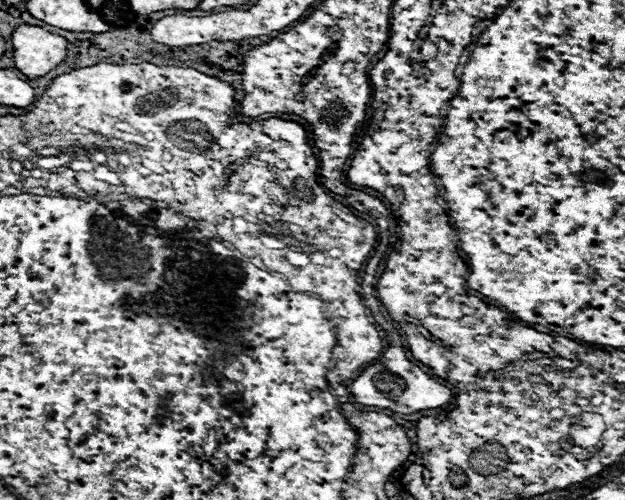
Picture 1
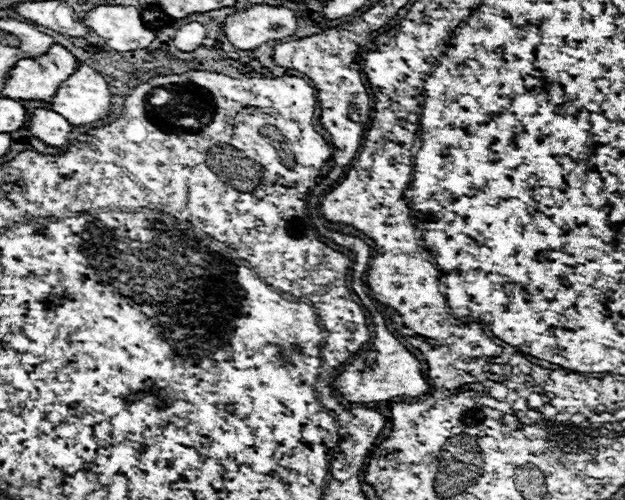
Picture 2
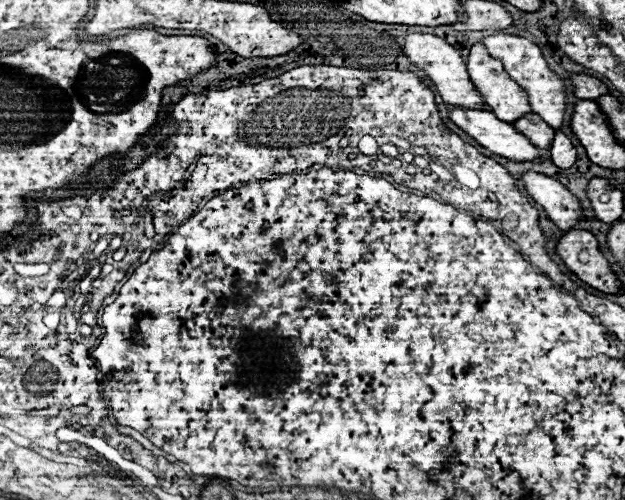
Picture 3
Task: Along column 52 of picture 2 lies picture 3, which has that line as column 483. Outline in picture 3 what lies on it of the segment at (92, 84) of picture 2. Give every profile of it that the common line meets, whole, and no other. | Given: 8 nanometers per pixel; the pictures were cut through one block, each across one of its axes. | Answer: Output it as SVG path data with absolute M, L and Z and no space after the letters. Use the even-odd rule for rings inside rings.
M410 34L410 36L406 36L404 54L408 56L408 60L412 64L422 68L432 78L432 82L436 84L436 88L438 88L438 92L446 104L470 108L470 110L490 110L486 100L482 98L482 94L476 90L474 82L470 80L464 58L460 56L460 52L456 48L452 48L442 38L438 38L434 34Z

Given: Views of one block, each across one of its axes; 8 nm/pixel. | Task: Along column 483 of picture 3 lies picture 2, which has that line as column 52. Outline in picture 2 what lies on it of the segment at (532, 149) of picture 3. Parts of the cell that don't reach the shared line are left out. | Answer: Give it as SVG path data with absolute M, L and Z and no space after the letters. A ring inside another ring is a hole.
M36 108L30 116L30 130L36 138L46 142L48 146L66 146L68 144L68 134L70 134L70 124L66 118L56 114L50 108Z

